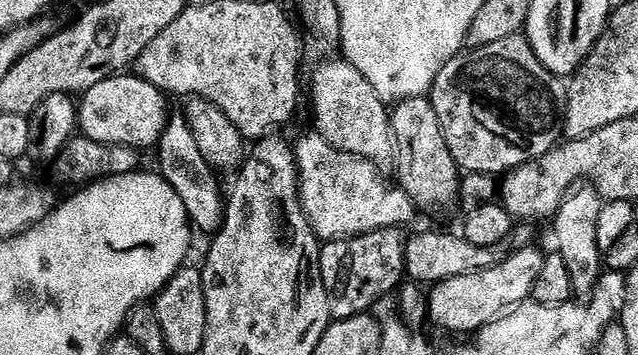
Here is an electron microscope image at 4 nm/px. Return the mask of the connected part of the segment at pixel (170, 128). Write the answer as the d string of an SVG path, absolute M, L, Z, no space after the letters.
M173 113L168 125L164 130L163 137L158 145L160 152L159 173L164 180L182 199L182 204L186 206L188 219L192 226L200 233L214 236L224 227L224 213L226 202L224 196L220 194L218 184L219 177L199 153L198 142L194 139L194 134L189 128L189 124L181 113Z

